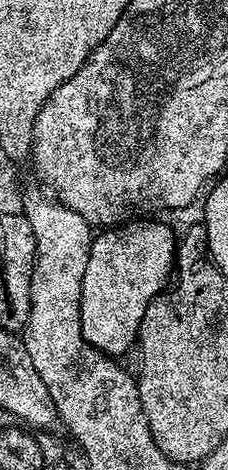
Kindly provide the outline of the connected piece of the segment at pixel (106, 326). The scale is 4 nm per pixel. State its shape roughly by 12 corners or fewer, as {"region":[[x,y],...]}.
{"region":[[159,218],[94,237],[81,334],[112,358],[136,347],[168,287],[176,233]]}

